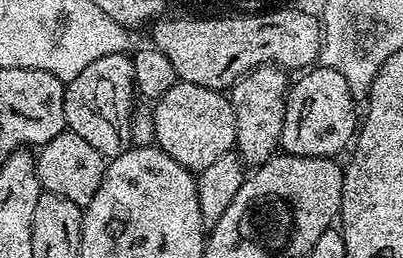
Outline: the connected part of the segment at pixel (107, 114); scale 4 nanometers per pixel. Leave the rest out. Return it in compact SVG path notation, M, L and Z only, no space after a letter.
M128 53L102 55L102 59L90 63L82 75L64 86L66 126L71 132L82 135L94 151L111 159L133 148L130 135L131 115L134 106L132 95L137 92L134 63Z

